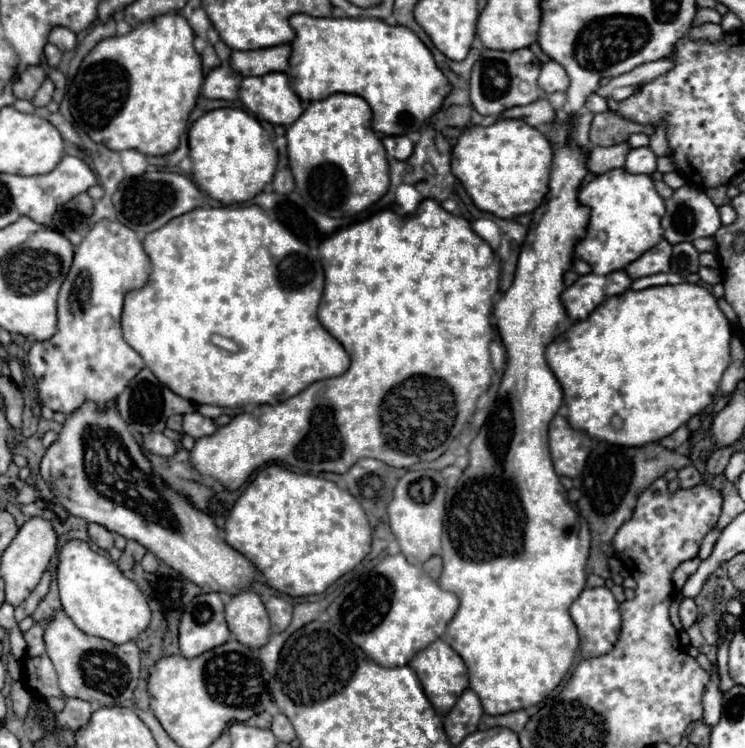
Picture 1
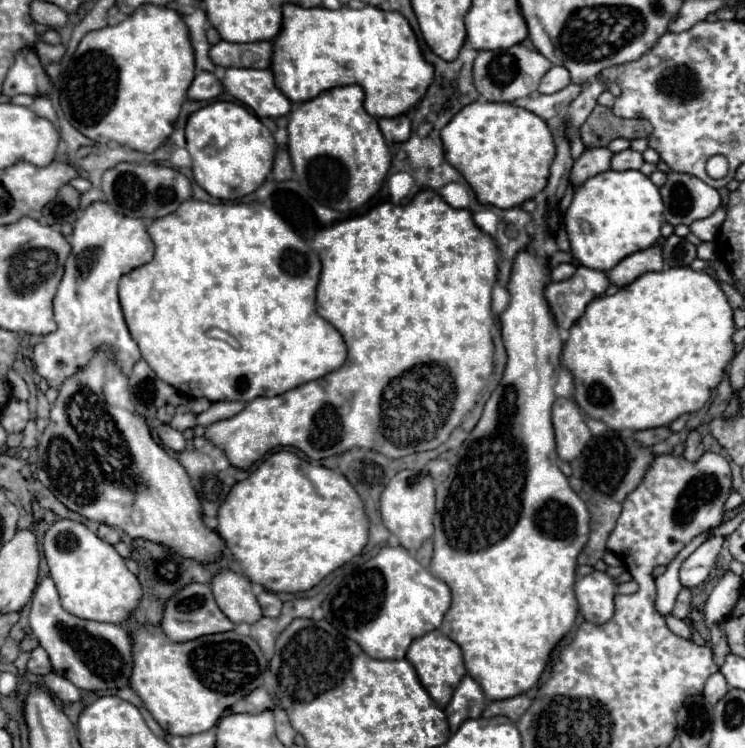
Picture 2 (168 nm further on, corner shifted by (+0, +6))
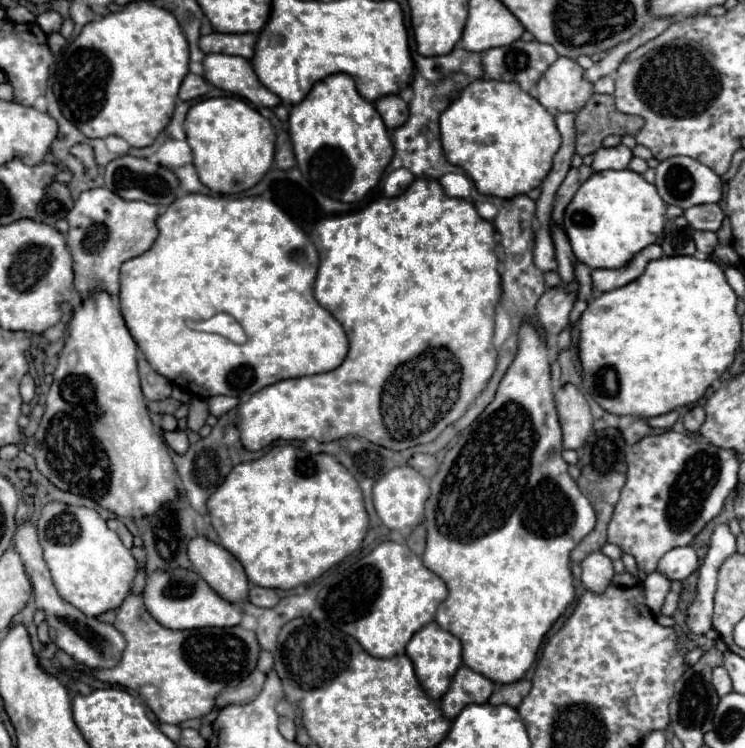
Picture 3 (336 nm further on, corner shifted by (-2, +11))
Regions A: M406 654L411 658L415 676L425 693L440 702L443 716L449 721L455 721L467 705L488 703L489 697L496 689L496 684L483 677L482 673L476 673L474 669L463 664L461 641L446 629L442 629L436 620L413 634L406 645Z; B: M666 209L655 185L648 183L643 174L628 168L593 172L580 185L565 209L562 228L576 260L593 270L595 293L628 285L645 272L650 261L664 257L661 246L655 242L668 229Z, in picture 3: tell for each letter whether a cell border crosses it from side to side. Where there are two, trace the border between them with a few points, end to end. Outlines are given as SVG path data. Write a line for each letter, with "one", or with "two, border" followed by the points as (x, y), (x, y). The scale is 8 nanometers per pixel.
A: two, border (462, 663), (451, 678), (448, 689), (439, 701)
B: two, border (654, 243), (652, 242), (639, 250), (617, 268), (595, 268), (593, 270)

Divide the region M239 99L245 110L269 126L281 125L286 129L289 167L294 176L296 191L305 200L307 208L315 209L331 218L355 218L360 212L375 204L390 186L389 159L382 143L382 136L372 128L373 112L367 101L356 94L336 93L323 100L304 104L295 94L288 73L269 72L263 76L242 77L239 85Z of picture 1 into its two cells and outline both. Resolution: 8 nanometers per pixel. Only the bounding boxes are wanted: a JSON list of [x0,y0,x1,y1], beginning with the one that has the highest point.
[[239,72,305,126],[286,93,390,218]]

